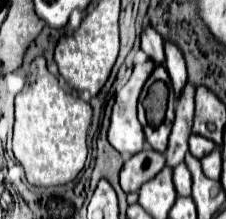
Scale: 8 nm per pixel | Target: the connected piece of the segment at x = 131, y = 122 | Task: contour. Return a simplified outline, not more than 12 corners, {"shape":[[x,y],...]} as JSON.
{"shape":[[138,63],[114,101],[108,141],[124,157],[140,153],[136,103],[152,69]]}

